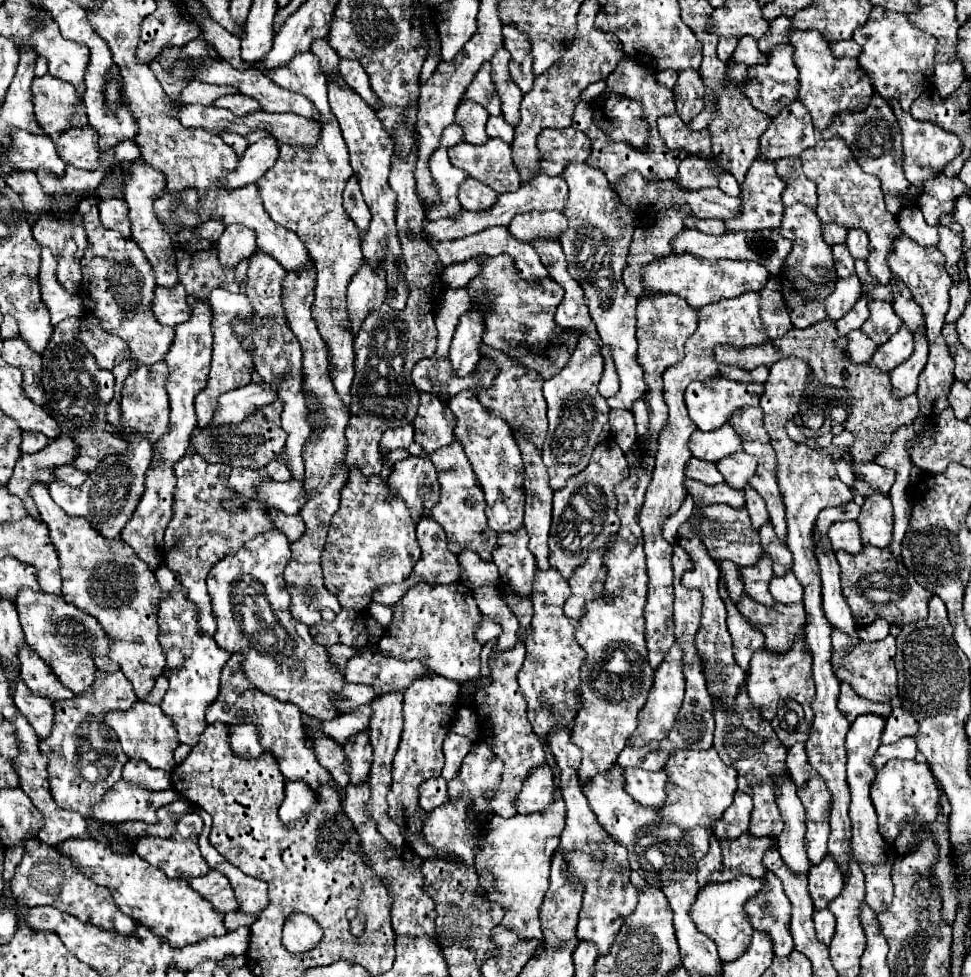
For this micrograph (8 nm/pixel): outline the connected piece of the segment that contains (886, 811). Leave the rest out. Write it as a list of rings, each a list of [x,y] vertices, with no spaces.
[[[891,759],[887,767],[877,771],[877,777],[871,785],[871,801],[875,805],[879,817],[879,833],[885,843],[893,843],[895,837],[901,833],[903,825],[913,823],[917,829],[927,829],[939,815],[939,801],[941,789],[935,783],[931,769],[925,761],[905,761],[905,759]]]

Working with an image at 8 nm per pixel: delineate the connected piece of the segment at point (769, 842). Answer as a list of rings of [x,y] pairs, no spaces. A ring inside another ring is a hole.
[[[749,833],[741,835],[739,839],[723,839],[723,871],[719,871],[719,879],[715,879],[715,883],[731,881],[741,873],[751,877],[763,877],[767,873],[763,865],[763,855],[775,845],[777,841],[771,837],[755,839]]]

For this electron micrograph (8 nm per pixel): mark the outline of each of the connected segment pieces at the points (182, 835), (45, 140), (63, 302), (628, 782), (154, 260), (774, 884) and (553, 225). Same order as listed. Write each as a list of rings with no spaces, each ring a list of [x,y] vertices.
[[[187,813],[187,815],[181,815],[175,823],[175,833],[171,837],[153,837],[153,835],[145,835],[145,837],[139,837],[135,839],[135,853],[141,855],[141,859],[149,861],[153,867],[161,869],[167,877],[173,877],[173,879],[193,879],[193,877],[203,877],[207,875],[211,869],[207,865],[207,861],[201,857],[199,853],[199,847],[197,847],[197,839],[201,835],[201,829],[203,829],[203,821],[197,813]]]
[[[15,131],[5,155],[21,171],[47,169],[57,177],[63,177],[65,173],[65,163],[59,159],[53,141],[47,135],[41,137],[27,131]]]
[[[41,251],[41,271],[39,271],[43,303],[51,313],[51,323],[59,323],[65,317],[81,317],[81,301],[77,295],[69,295],[55,279],[55,257],[51,251]]]
[[[627,767],[625,775],[625,791],[643,807],[659,809],[665,805],[665,785],[669,775],[665,771],[645,771],[639,767]]]
[[[131,163],[131,167],[125,167],[125,191],[123,191],[123,199],[129,203],[131,237],[139,243],[139,247],[145,253],[145,257],[149,259],[149,263],[151,263],[155,275],[157,275],[157,285],[171,289],[179,281],[177,279],[177,269],[175,269],[175,253],[173,253],[171,239],[169,239],[163,223],[159,223],[155,219],[155,213],[153,213],[155,195],[159,195],[159,191],[163,187],[165,187],[163,175],[159,175],[159,171],[155,171],[153,167],[147,167],[147,163]]]
[[[767,873],[767,887],[749,899],[747,915],[755,929],[763,927],[771,931],[771,939],[775,943],[775,957],[787,957],[793,951],[793,939],[787,927],[791,917],[791,903],[775,875]]]
[[[529,211],[515,215],[509,223],[509,231],[523,243],[533,243],[535,239],[561,239],[567,231],[567,217],[561,211]]]

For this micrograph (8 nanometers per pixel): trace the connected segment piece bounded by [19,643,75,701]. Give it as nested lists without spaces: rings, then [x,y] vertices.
[[[23,643],[19,649],[19,669],[25,685],[39,697],[57,701],[57,699],[71,699],[75,695],[57,679],[53,669],[27,643]]]

